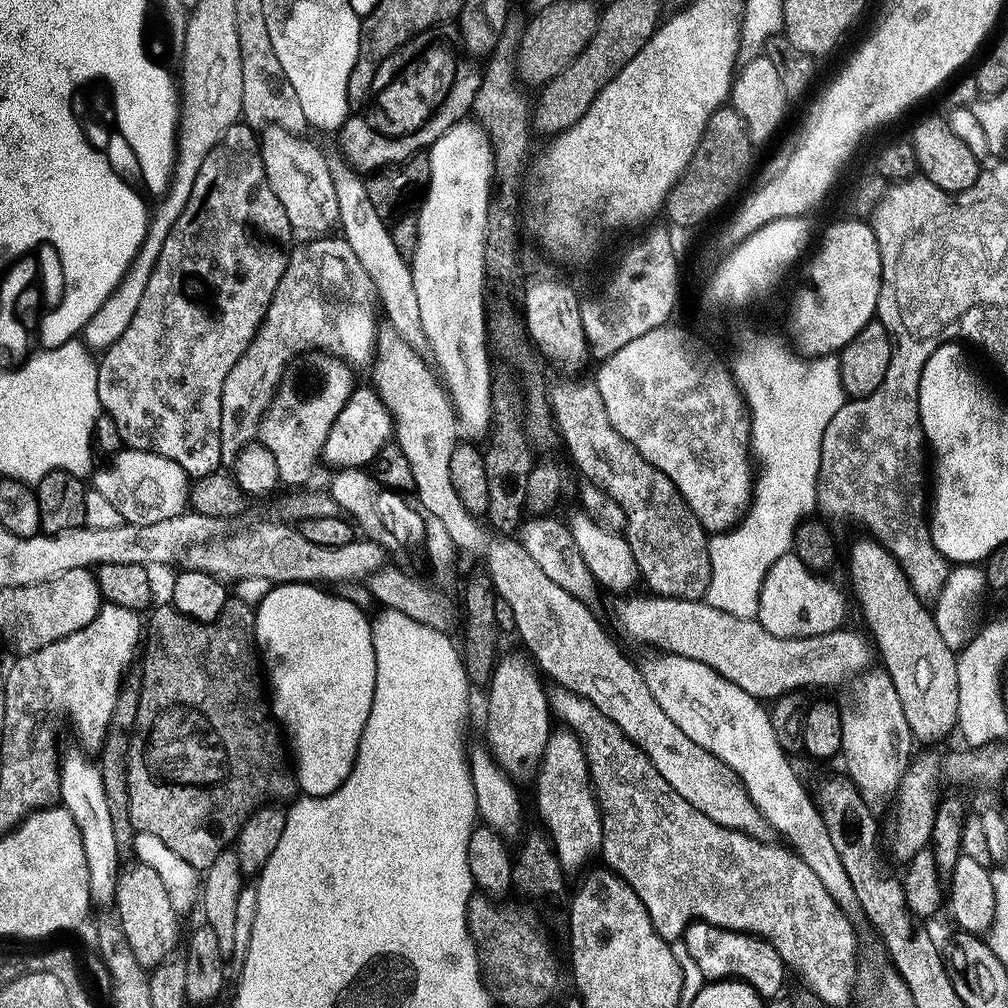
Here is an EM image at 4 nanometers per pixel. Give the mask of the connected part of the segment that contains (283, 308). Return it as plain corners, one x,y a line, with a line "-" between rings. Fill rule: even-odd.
318,236
309,239
312,241
298,245
292,252
289,251
286,270
275,287
271,304
255,338
223,382
219,410
219,454
223,467
230,468
241,449
257,439
261,418
288,365
296,357
315,350
327,352
356,370
371,367
375,359
376,340
380,335
376,324
379,305
377,288
350,244
342,236
330,237

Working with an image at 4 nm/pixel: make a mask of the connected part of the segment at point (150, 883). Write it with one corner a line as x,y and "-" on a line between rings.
139,862
125,867
116,878
116,898
114,909
120,915
118,927
134,952
134,956
145,970
151,970
163,963
181,943
181,917
170,906
170,896
166,894
166,886
162,886
162,878
150,870
150,866

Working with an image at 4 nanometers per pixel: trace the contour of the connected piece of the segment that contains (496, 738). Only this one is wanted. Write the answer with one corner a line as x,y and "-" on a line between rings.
527,655
497,659
491,683
487,685
488,721
484,724
486,747
500,767
517,781
535,777
540,759
554,731
550,696
537,665

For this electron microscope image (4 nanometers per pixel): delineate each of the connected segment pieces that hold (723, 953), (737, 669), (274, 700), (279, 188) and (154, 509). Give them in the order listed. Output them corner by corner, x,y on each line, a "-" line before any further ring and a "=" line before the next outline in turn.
693,922
684,931
683,944
689,958
700,967
705,981
729,978
743,980
755,992
760,993
761,997
768,998
773,995
771,992
775,990
776,984
784,980
785,969
776,955
776,948
759,936
750,936
746,932
732,932
728,928
716,928
712,924
703,922
=
653,594
646,596
629,595
620,598
616,604
616,620
620,628
632,640
640,644
649,644
649,649
659,649
682,658
694,658
694,662
706,662
722,678
734,682
734,686
742,686
746,694
756,697
761,702
772,702
784,693
793,693
800,688
816,688
830,686
850,677
854,678
865,671
874,652
865,638
847,628
828,631
826,634
814,636
775,636
760,625
759,619
747,620
738,618
734,614
726,614
714,606
710,606
703,599
686,601
676,600
674,597
664,597
=
277,584
269,587
265,597
254,608
256,614
256,642
262,649
262,664
266,669
267,679
270,681
270,707
279,727
286,730
286,732
288,728
289,734
292,735
290,752
294,757
296,783
299,791
305,796
325,796
334,790
338,790
338,786
342,786
342,782
346,782
346,778
352,769
352,764
356,761
362,730
366,726
366,718
370,718
370,706
374,702
374,682
376,681
372,620
369,617
364,617
362,610
364,608
352,598
343,600
342,597
331,596
330,593
323,592
320,588
323,587
316,584
=
265,127
259,141
268,185
274,190
282,210
286,210
288,224
300,232
312,232
308,234
324,234
329,231
327,228
335,229
340,215
330,160
314,145
303,144
306,142
301,137
279,127
=
129,447
120,451
124,452
118,453
105,468
97,467
91,473
90,484
118,510
123,523
151,526
186,511
189,507
190,477
178,462
162,458
162,454

